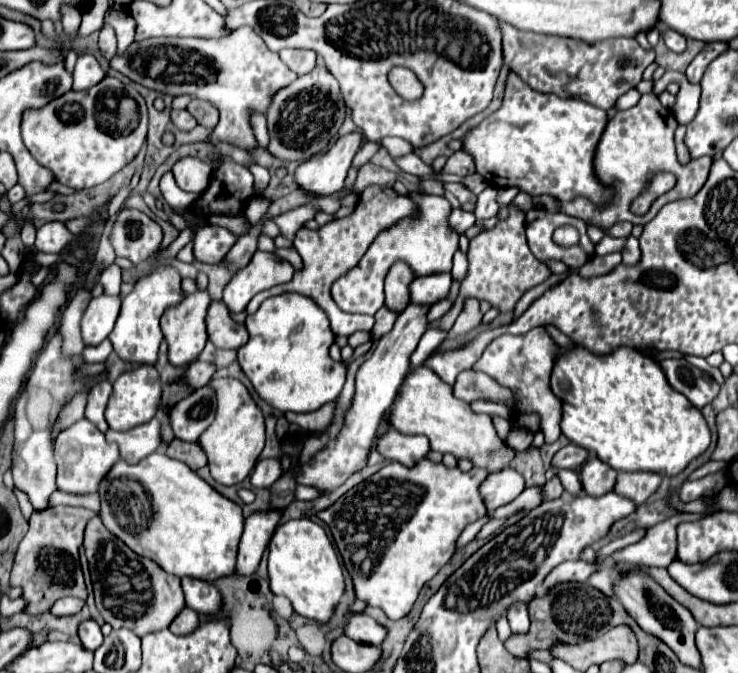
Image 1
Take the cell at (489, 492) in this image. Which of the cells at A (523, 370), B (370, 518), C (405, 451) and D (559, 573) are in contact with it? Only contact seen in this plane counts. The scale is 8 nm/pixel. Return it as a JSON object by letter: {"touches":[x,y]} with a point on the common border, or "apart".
{"A":"apart","B":{"touches":[480,494]},"C":"apart","D":"apart"}

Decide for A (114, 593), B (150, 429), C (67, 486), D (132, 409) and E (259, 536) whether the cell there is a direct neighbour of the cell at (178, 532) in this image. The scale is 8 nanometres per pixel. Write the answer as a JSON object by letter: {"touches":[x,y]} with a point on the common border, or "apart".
{"A":{"touches":[135,551]},"B":{"touches":[140,460]},"C":{"touches":[106,474]},"D":"apart","E":{"touches":[238,547]}}

